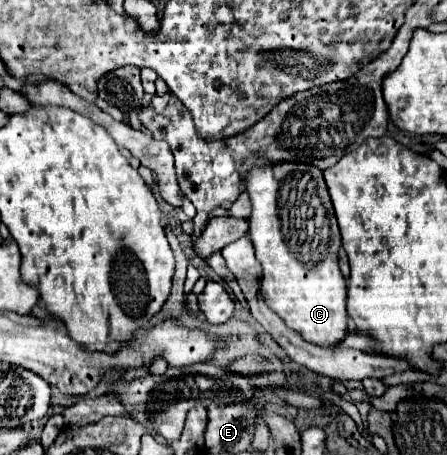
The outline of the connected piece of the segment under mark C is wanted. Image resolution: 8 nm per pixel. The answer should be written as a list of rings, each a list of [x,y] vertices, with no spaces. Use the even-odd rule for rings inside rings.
[[[281,163],[281,165],[273,165],[273,167],[255,167],[253,171],[247,173],[245,183],[247,183],[247,193],[251,197],[251,203],[253,203],[253,213],[251,213],[251,219],[249,219],[249,237],[253,241],[257,261],[263,267],[261,295],[263,295],[265,303],[285,321],[285,325],[289,329],[301,333],[301,337],[305,337],[305,341],[309,341],[313,345],[321,345],[321,347],[335,347],[337,341],[341,341],[341,337],[345,337],[345,333],[347,333],[347,311],[345,311],[347,285],[345,285],[345,279],[343,279],[343,275],[339,271],[339,259],[337,259],[337,251],[341,247],[341,235],[339,235],[337,219],[335,219],[335,213],[333,213],[331,197],[327,193],[327,185],[325,185],[321,169],[317,169],[315,165],[305,165],[305,163]]]

